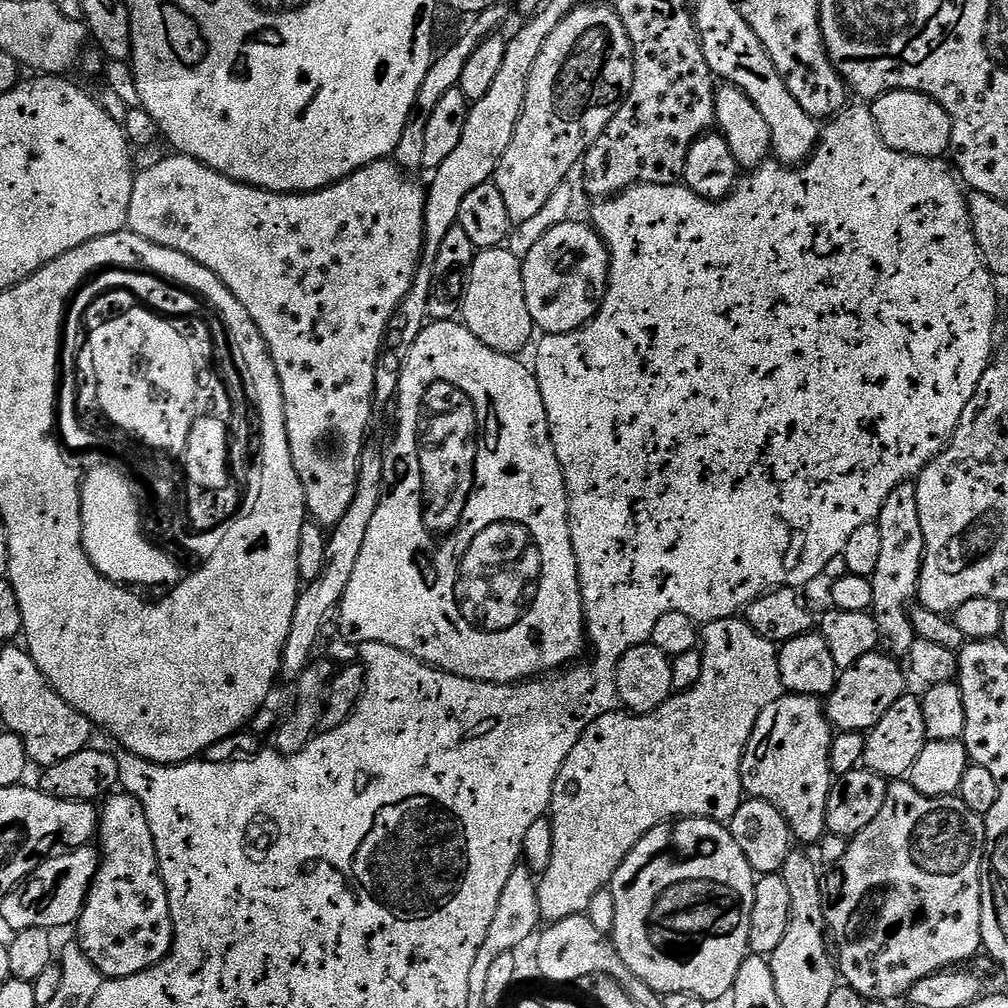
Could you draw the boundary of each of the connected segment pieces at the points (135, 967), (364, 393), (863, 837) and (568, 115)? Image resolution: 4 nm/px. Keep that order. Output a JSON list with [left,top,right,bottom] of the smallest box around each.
[[74,794,172,980],[127,154,425,526],[824,779,986,1001],[494,3,633,225]]

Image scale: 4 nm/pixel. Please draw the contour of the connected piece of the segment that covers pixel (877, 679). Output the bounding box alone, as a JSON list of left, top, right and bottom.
[826,650,906,733]

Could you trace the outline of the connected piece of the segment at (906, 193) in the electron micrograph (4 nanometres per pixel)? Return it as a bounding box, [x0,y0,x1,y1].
[488,106,997,791]

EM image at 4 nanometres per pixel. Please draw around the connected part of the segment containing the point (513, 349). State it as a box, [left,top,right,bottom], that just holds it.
[462,246,534,356]

